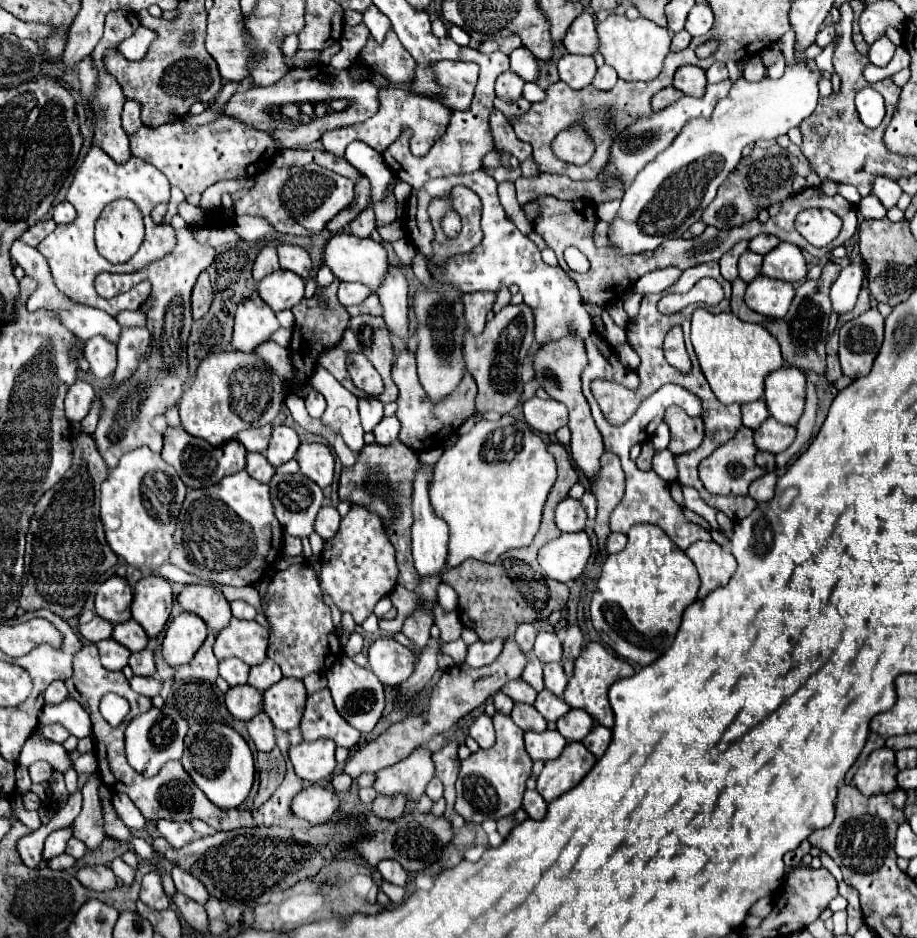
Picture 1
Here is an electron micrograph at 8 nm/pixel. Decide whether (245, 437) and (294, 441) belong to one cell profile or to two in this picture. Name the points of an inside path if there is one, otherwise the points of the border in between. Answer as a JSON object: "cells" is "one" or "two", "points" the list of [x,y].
{"cells":"two","points":[[265,454],[270,443],[270,438],[273,432],[274,425]]}

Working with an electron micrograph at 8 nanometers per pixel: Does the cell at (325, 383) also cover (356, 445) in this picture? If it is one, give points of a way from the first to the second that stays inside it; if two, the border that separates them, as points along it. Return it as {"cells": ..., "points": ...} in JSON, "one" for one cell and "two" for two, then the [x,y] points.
{"cells":"one","points":[[353,409],[351,423]]}

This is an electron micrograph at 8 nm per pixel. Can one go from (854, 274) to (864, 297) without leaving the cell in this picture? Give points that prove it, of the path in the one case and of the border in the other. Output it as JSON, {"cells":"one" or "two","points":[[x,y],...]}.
{"cells":"two","points":[[842,316],[846,315],[848,312],[851,312],[855,308],[858,299],[858,294],[861,292],[861,289],[863,289],[865,285]]}

